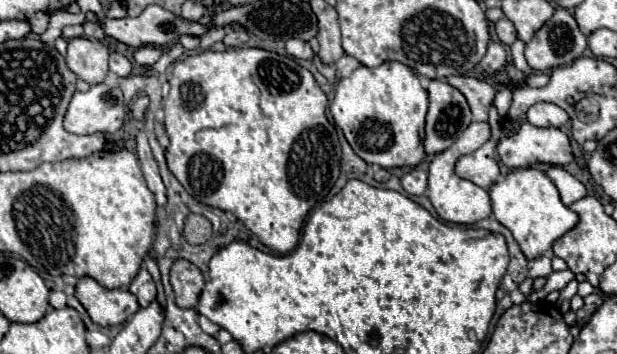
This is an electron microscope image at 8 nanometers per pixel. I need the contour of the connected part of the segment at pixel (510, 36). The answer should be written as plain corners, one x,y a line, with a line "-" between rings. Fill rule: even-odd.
500,19
496,23
496,33
498,33
498,39
504,43
504,45
512,45
516,41
516,27
512,21
508,19

